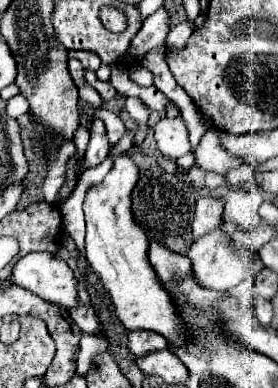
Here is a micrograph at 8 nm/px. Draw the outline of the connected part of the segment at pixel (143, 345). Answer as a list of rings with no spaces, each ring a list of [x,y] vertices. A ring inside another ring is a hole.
[[[145,330],[129,332],[129,350],[133,356],[145,356],[151,350],[163,350],[165,346],[167,340],[157,332],[145,332]]]

